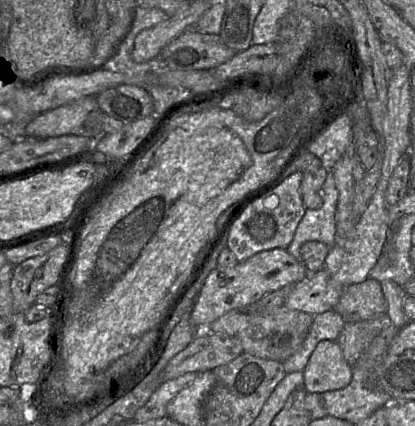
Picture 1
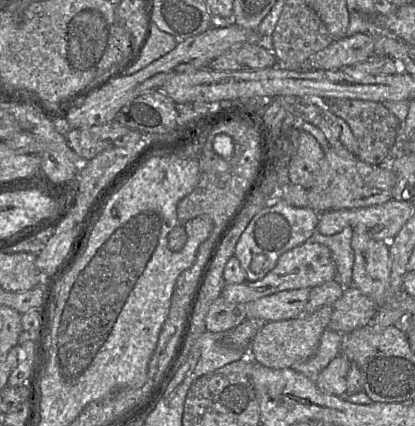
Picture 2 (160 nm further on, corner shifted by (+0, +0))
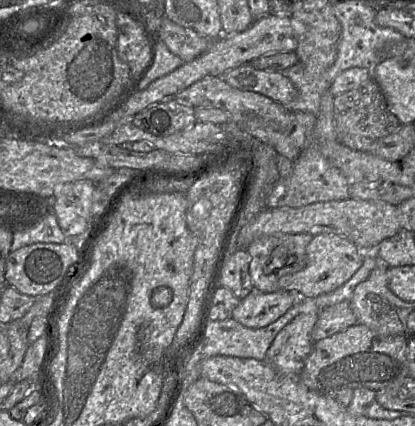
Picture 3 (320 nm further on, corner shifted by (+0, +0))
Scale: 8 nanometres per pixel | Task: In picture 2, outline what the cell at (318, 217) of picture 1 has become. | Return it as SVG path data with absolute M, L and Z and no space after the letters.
M346 227L333 235L321 234L317 229L308 239L309 241L323 244L331 251L336 267L335 280L343 287L351 286L352 269L354 264L354 252L351 247L353 229Z

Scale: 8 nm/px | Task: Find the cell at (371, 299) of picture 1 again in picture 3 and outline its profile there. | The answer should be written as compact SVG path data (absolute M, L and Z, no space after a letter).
M344 300L320 310L312 330L312 340L317 342L325 339L357 323L358 320L352 310L351 301Z

